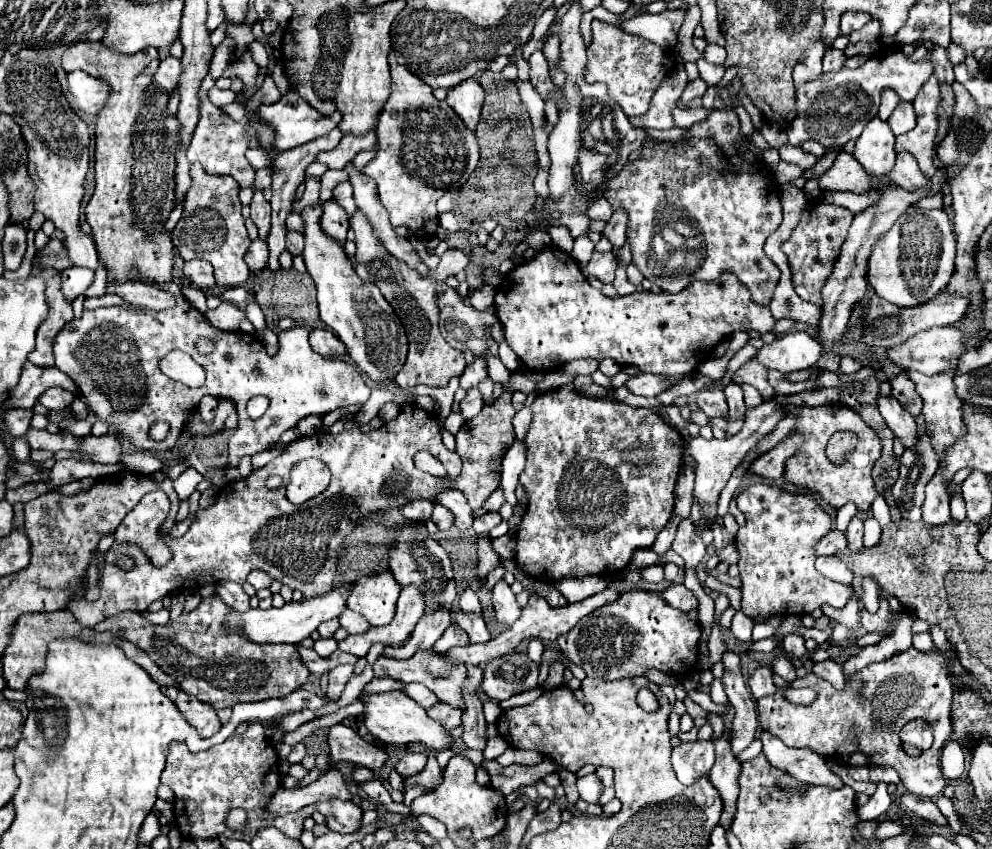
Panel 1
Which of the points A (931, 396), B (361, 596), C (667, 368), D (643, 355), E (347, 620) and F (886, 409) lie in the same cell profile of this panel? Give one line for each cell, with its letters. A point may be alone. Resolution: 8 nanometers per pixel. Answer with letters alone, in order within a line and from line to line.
A
B
C D
E
F

